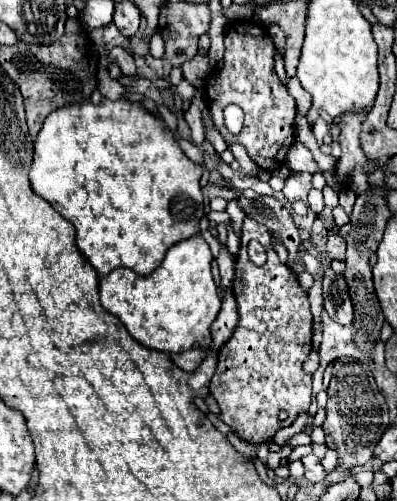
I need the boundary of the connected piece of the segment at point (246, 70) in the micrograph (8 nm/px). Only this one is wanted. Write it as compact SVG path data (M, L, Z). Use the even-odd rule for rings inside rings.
M255 22L233 24L225 32L225 66L209 78L207 100L215 126L225 136L227 144L239 142L247 148L251 160L263 170L277 170L285 164L289 146L295 142L295 100L275 74L275 44L267 28ZM227 104L237 104L245 112L245 124L239 134L231 134L223 122Z

